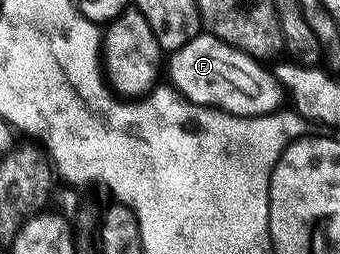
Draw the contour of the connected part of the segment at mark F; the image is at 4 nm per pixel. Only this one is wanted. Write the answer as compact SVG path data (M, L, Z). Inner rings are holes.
M201 32L169 56L171 84L195 104L220 107L236 116L262 116L283 108L286 90L275 72L245 51Z

